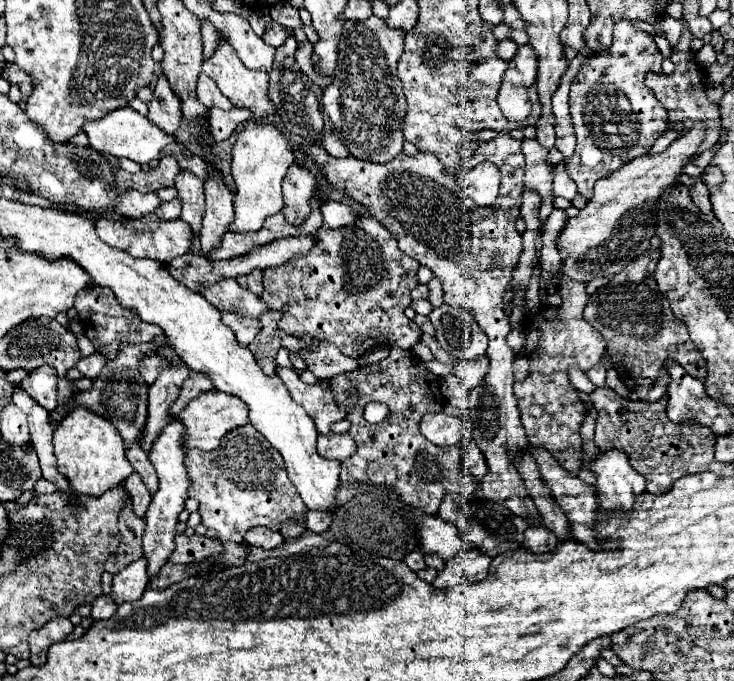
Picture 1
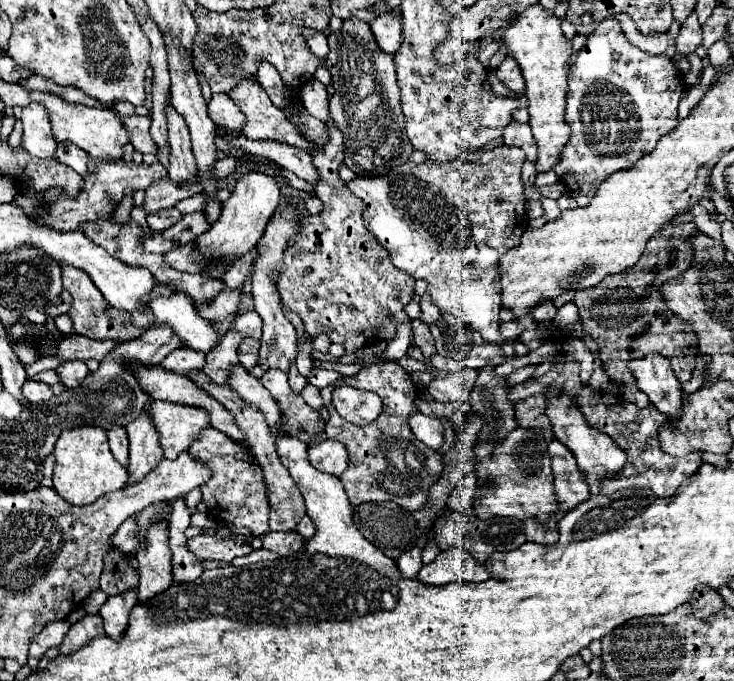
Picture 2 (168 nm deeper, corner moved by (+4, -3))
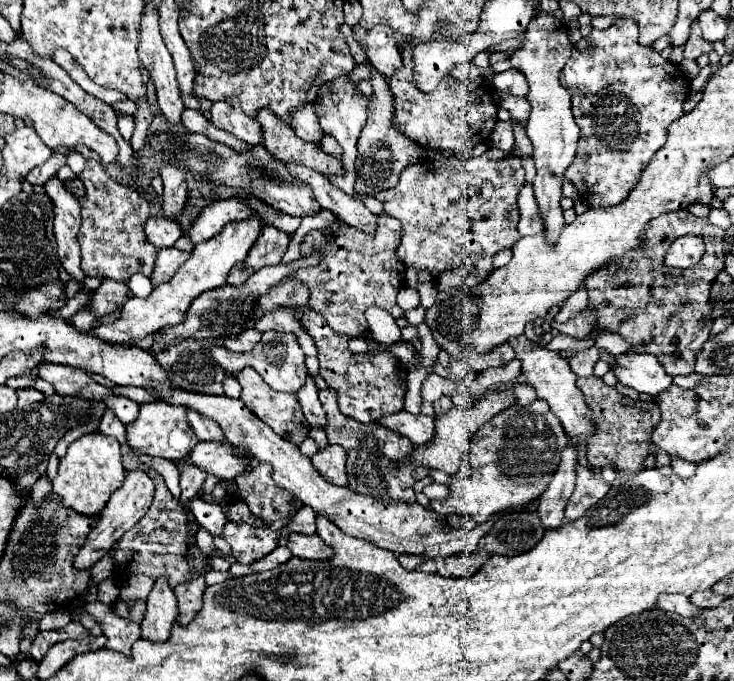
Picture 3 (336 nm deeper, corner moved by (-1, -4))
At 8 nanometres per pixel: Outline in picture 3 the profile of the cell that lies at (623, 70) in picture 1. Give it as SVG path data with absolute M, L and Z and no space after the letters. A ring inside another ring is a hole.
M629 18L617 20L607 30L593 30L587 38L581 38L575 44L575 54L561 72L561 84L571 90L573 116L581 128L575 162L565 170L565 178L573 182L589 208L615 206L627 198L627 194L637 186L643 168L665 144L669 124L683 114L683 96L685 100L689 96L689 80L683 76L681 68L661 58L657 50L641 46L637 36L637 24Z

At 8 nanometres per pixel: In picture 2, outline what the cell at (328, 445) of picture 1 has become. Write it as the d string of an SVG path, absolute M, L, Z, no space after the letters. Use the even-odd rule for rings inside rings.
M326 439L308 449L308 461L320 471L340 477L348 467L348 453L342 443Z

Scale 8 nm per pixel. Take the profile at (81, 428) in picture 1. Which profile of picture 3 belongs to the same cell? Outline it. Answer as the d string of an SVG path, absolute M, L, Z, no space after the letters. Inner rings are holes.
M91 432L77 438L69 446L65 458L59 460L59 472L53 478L53 492L61 496L65 506L73 508L79 514L93 516L99 514L101 508L105 508L111 492L121 488L123 478L125 468L121 464L119 442L101 432Z

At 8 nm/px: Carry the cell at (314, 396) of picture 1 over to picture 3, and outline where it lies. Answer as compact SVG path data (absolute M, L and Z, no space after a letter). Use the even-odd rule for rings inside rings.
M243 368L241 372L235 374L235 378L239 380L239 384L243 386L241 390L241 400L245 402L245 406L255 414L261 416L261 420L265 420L265 424L269 424L269 428L273 428L273 432L277 432L279 436L287 438L289 442L293 442L295 446L299 446L307 436L309 436L309 422L305 420L301 406L297 404L297 396L295 394L285 394L285 392L277 392L273 390L261 376L259 372L255 372L253 368Z

